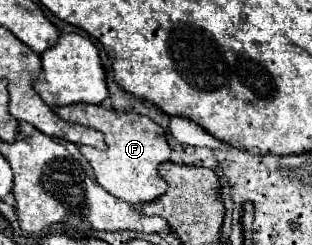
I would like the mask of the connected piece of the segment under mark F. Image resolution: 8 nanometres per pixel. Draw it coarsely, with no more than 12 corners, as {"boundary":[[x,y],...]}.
{"boundary":[[96,104],[54,108],[96,128],[78,146],[106,192],[140,208],[166,192],[172,150],[154,120]]}

